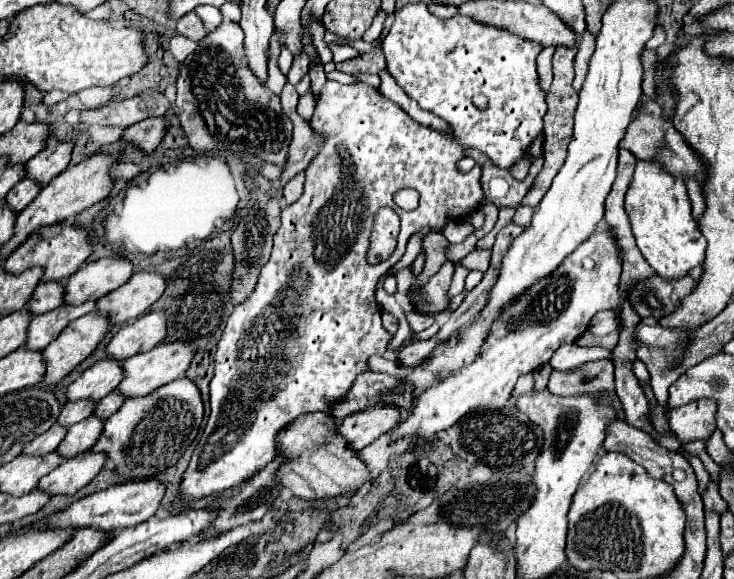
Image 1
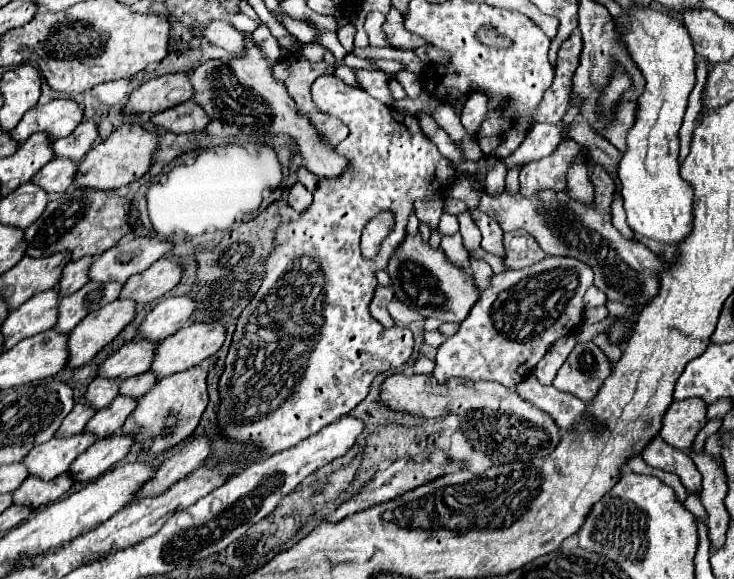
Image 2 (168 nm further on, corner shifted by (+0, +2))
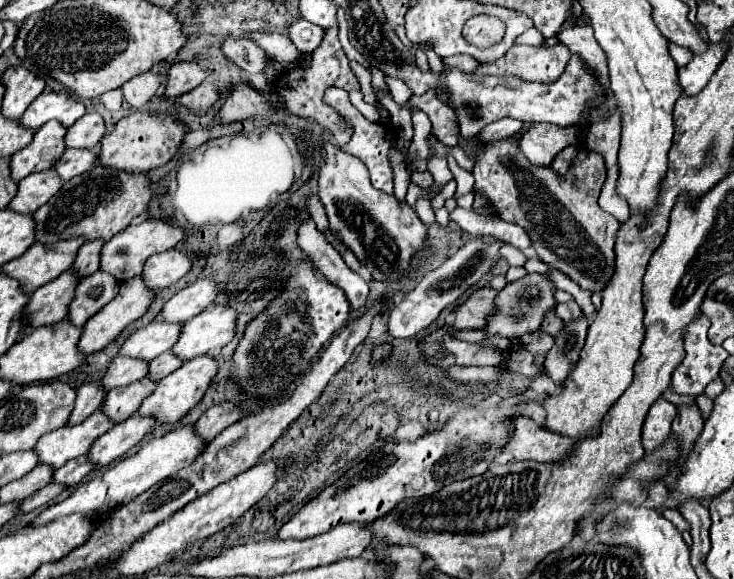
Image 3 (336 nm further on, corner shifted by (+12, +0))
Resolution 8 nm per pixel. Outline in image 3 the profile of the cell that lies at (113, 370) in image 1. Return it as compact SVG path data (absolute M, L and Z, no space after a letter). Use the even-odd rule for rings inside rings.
M150 322L148 326L136 330L122 346L120 354L122 356L132 356L132 358L144 358L144 360L154 360L162 352L170 350L180 338L180 326L182 324L170 324L170 322Z

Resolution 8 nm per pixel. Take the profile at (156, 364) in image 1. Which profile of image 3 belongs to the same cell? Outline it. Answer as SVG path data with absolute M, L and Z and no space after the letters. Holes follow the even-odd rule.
M210 306L182 326L180 340L172 352L182 360L224 348L236 334L238 314L230 306Z

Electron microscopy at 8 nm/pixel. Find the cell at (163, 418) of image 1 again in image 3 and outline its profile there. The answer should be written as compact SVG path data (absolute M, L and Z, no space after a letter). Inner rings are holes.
M210 354L196 356L196 358L188 360L188 362L184 362L182 368L178 368L176 372L172 372L170 376L162 378L162 380L158 382L158 388L154 390L154 394L150 394L150 396L142 402L138 414L140 414L140 416L146 416L146 414L156 416L156 422L158 422L158 424L178 422L190 408L194 408L194 406L202 400L202 396L206 394L208 386L210 386L212 380L214 380L216 372L218 372L218 360L216 360L214 356L210 356Z

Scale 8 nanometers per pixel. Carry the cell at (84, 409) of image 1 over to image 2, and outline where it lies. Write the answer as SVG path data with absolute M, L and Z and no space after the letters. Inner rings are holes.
M94 378L88 384L88 390L84 394L84 402L92 404L92 408L100 410L104 406L108 406L116 396L118 396L118 380L106 380L106 378Z

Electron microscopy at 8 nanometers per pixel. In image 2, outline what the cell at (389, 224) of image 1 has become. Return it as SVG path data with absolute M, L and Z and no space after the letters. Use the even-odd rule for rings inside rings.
M380 212L376 218L372 218L366 226L364 226L364 232L362 232L362 256L372 260L378 256L378 250L382 246L382 242L386 240L388 232L392 230L394 226L394 216L392 212Z

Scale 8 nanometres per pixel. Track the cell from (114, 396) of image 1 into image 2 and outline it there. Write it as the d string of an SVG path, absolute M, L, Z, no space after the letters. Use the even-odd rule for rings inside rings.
M144 372L140 376L134 376L134 378L128 378L124 382L120 382L120 396L132 396L132 398L140 398L144 392L148 392L158 380L150 374L150 372Z

